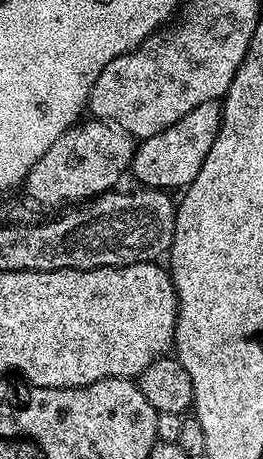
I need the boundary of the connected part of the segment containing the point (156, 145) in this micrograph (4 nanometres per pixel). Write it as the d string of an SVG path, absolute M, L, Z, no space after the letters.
M205 101L205 105L197 105L193 113L185 113L177 125L169 125L161 133L142 140L136 146L135 156L131 158L130 174L135 174L136 184L147 189L186 189L201 173L201 165L205 165L205 156L213 149L213 141L217 141L217 133L221 125L223 108L216 101Z

